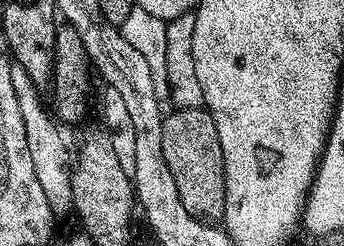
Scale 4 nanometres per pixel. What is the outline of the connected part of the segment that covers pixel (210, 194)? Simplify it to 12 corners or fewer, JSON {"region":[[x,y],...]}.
{"region":[[207,108],[165,115],[182,206],[223,221],[224,155]]}

